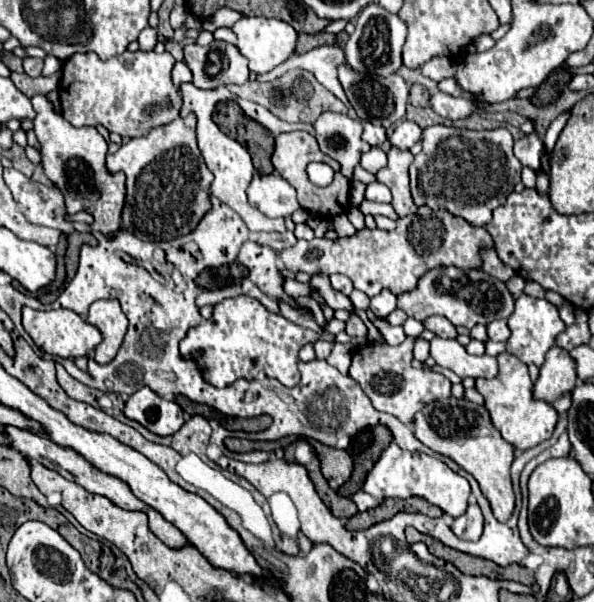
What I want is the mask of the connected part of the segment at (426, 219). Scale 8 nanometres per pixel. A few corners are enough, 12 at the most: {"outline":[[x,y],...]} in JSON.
{"outline":[[420,207],[394,231],[300,239],[292,273],[342,273],[368,297],[438,265],[480,269],[482,227]]}

